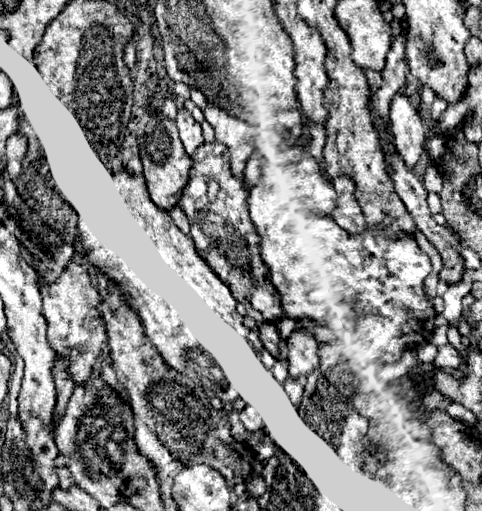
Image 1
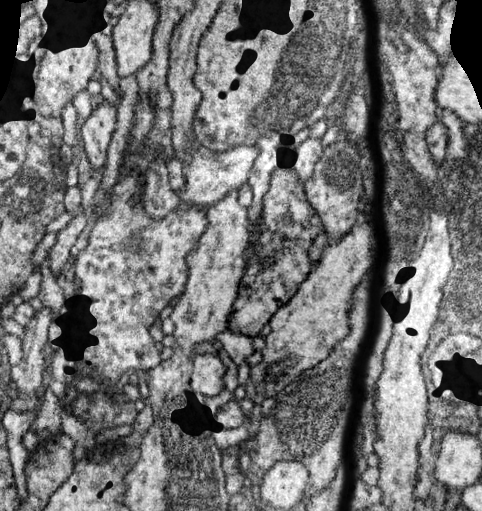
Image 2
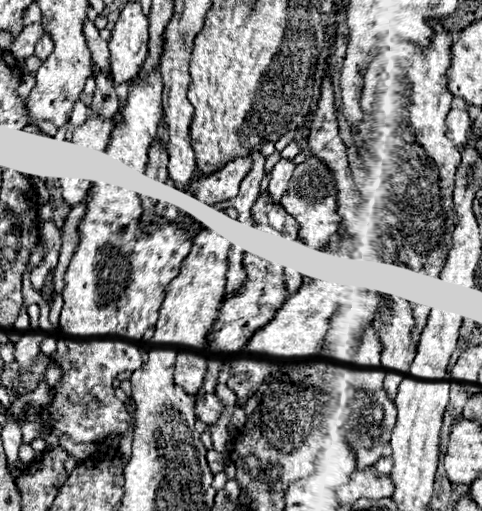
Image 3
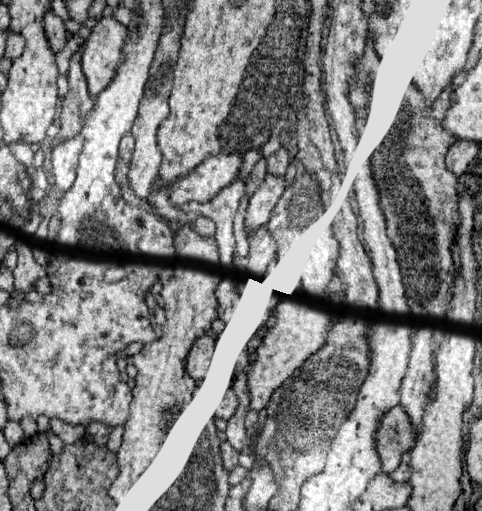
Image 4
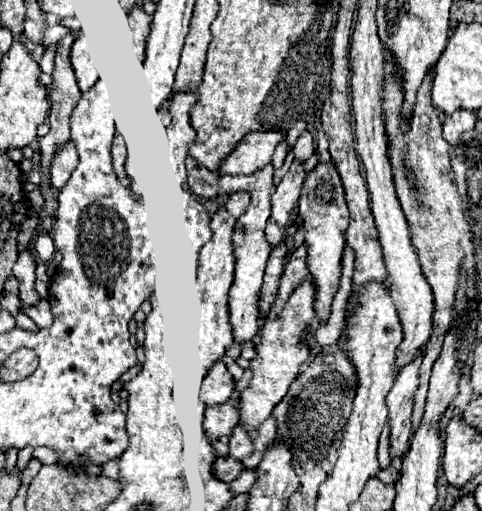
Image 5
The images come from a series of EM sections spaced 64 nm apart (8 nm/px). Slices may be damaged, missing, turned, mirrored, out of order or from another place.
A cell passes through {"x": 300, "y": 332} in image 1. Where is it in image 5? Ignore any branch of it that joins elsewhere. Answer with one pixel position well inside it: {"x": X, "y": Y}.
{"x": 216, "y": 388}

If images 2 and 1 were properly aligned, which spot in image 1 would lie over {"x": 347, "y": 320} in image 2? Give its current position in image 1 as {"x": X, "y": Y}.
{"x": 148, "y": 323}

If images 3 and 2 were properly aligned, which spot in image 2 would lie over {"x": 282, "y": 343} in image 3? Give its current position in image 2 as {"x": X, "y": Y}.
{"x": 299, "y": 324}

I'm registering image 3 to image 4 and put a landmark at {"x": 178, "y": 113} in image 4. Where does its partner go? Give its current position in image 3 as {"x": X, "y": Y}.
{"x": 201, "y": 113}

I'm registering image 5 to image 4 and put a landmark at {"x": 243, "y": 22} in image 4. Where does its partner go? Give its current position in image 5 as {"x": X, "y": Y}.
{"x": 281, "y": 15}

